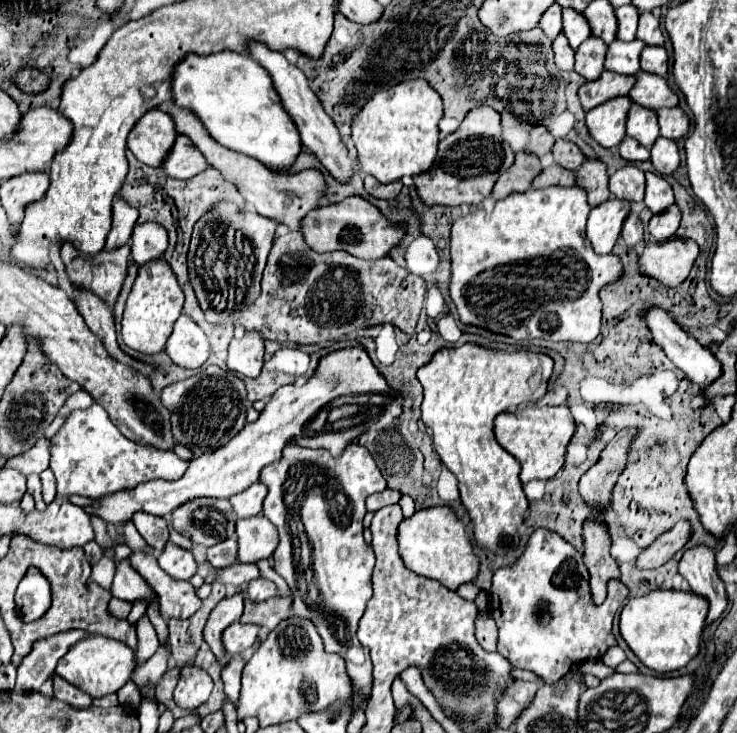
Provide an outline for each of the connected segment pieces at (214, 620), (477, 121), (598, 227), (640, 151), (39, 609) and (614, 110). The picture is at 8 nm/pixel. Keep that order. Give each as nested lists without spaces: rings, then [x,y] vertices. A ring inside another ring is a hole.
[[[236,591],[234,595],[230,597],[224,597],[220,603],[216,603],[216,607],[212,609],[210,617],[208,617],[208,623],[204,627],[204,639],[206,643],[210,645],[210,649],[214,651],[214,655],[220,659],[220,663],[224,665],[228,661],[226,653],[224,653],[224,647],[222,647],[222,631],[240,619],[244,611],[244,597],[242,597],[242,591]]]
[[[474,107],[460,127],[440,141],[438,157],[430,171],[414,177],[420,199],[426,205],[478,205],[492,193],[492,187],[502,171],[514,161],[514,151],[502,139],[500,113],[494,107]]]
[[[610,197],[608,201],[596,205],[590,211],[586,237],[590,239],[596,253],[606,255],[612,251],[614,243],[620,237],[620,231],[624,227],[624,219],[628,217],[630,207],[632,207],[632,203],[628,203],[624,199]]]
[[[624,139],[620,143],[620,155],[626,161],[646,161],[650,157],[650,151],[646,147],[640,147],[640,143],[636,143],[636,139]]]
[[[30,567],[24,579],[20,581],[16,589],[16,605],[18,613],[24,621],[34,621],[42,617],[52,601],[52,589],[44,575],[36,571],[36,567]]]
[[[624,95],[586,113],[586,125],[590,129],[590,135],[602,147],[616,147],[626,137],[624,119],[628,117],[628,107],[632,107],[632,99]]]

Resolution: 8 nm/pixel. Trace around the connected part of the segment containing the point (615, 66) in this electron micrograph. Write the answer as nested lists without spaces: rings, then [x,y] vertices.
[[[640,39],[634,41],[612,41],[608,45],[608,53],[606,53],[606,63],[604,67],[614,71],[614,73],[622,73],[622,75],[636,75],[640,71],[640,51],[646,45],[640,43]]]

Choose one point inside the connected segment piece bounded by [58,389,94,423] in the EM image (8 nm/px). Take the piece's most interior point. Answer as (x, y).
(80, 400)

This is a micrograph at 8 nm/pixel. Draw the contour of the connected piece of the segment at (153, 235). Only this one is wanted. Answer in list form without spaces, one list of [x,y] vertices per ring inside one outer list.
[[[140,223],[132,233],[132,259],[138,265],[160,257],[168,247],[168,231],[158,223]]]

